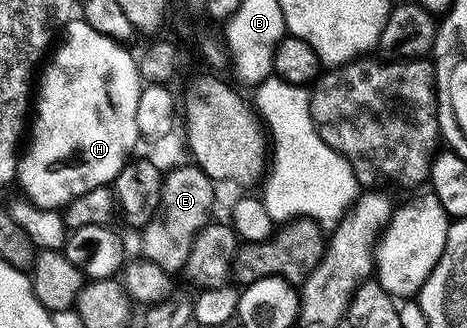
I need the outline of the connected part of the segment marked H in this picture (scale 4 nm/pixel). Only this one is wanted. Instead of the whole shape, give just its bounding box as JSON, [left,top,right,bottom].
[16,19,142,209]

